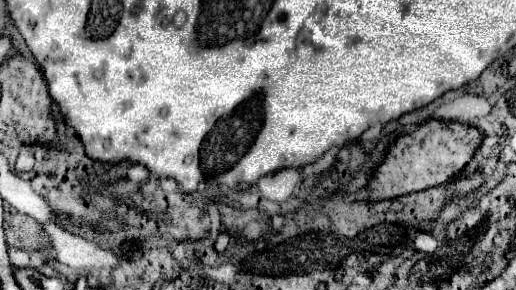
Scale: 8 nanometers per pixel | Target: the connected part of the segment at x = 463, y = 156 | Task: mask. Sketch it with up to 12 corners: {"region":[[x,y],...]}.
{"region":[[432,119],[398,137],[368,183],[396,199],[450,181],[478,127]]}

